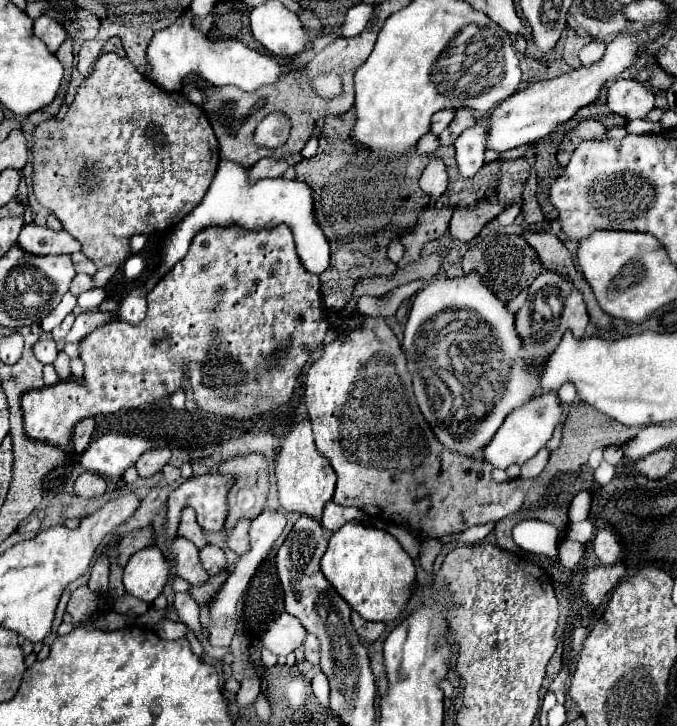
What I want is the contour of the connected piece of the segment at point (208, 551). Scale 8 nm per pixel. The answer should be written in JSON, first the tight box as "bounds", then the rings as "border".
{"bounds":[199,545,227,575],"border":[[[205,545],[199,551],[199,559],[201,559],[201,565],[205,567],[205,571],[209,575],[215,575],[215,573],[219,573],[219,571],[223,571],[227,567],[225,553],[219,547],[213,547],[213,545]]]}

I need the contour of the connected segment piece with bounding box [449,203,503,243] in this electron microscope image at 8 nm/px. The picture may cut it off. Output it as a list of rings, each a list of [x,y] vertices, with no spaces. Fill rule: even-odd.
[[[487,203],[487,205],[481,205],[479,209],[455,209],[449,225],[449,233],[453,241],[467,243],[475,239],[481,233],[481,229],[491,219],[495,219],[501,211],[503,207],[499,207],[499,203]]]

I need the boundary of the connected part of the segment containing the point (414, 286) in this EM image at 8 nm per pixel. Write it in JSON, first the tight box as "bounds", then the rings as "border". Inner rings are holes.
{"bounds":[357,281,423,317],"border":[[[413,281],[391,293],[385,293],[383,297],[363,297],[359,299],[357,309],[361,315],[367,315],[367,317],[393,317],[401,301],[417,295],[421,287],[423,287],[423,281]]]}

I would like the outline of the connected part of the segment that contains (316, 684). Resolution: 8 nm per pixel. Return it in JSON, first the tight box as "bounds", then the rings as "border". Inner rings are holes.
{"bounds":[313,673,329,707],"border":[[[317,673],[313,677],[313,695],[317,697],[317,701],[325,707],[329,707],[329,683],[327,677],[323,673]]]}

